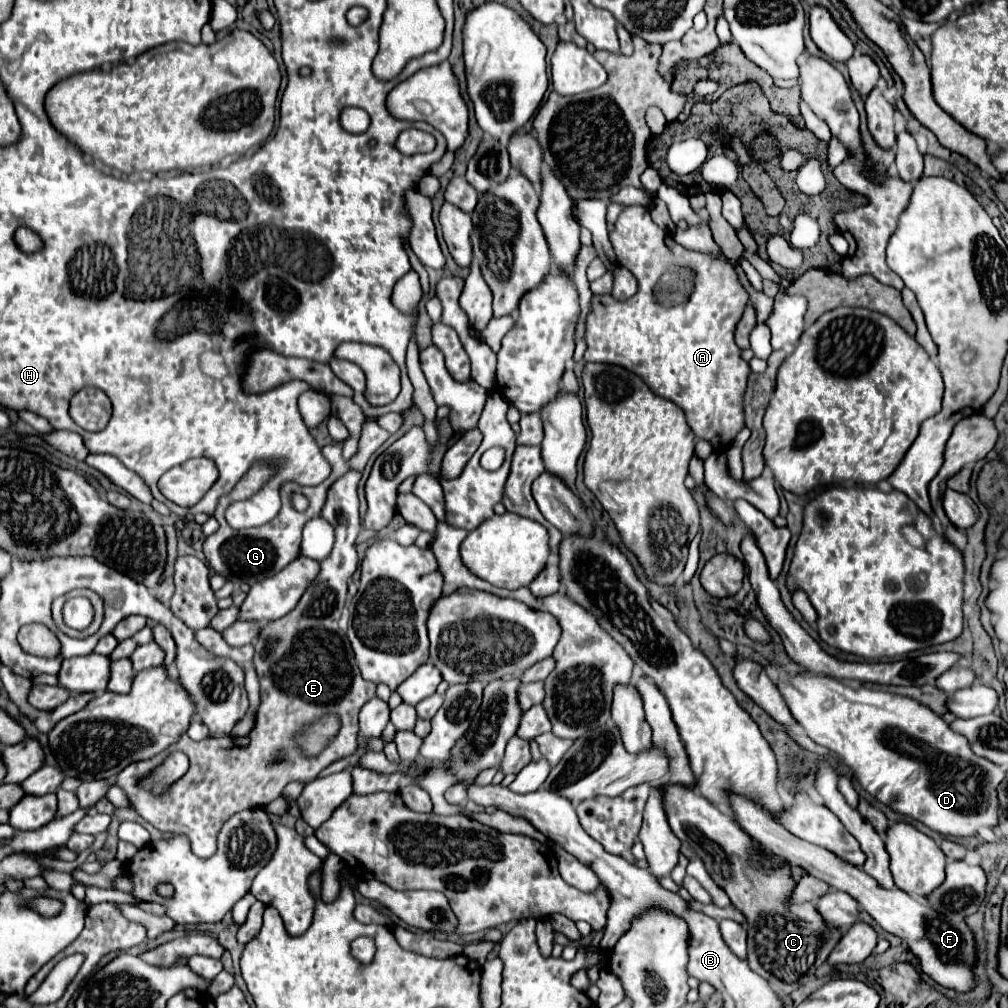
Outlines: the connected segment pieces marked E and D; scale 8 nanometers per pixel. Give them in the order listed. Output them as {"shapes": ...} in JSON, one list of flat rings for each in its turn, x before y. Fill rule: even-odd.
{"shapes":[[[349,471,347,475,343,475,341,479,337,479,331,485,331,491,327,495,327,503,323,507,321,517,325,521,329,521,335,527,335,547,331,551,331,555,327,559,321,561,321,569,317,573,317,577,313,579,313,583,307,587,307,591,303,593,303,597,299,599,297,607,293,611,289,611,287,615,283,615,277,621,269,621,261,627,259,635,255,637,255,655,253,655,253,665,257,669,259,675,259,683,261,683,261,705,259,705,259,713,255,719,255,727,251,729,251,733,243,739,213,739,207,737,203,741,191,741,187,735,181,735,179,741,175,741,171,747,171,751,183,751,187,753,191,767,189,771,177,781,173,783,173,787,161,795,161,797,153,797,147,791,137,787,137,781,149,773,153,767,157,767,161,763,161,759,167,757,167,753,159,753,151,759,145,761,135,761,131,765,127,765,119,775,117,775,117,785,125,791,127,799,129,799,129,807,139,813,145,821,153,823,155,829,163,831,163,833,173,833,173,835,189,835,191,839,191,847,195,851,195,855,199,857,211,857,217,851,217,833,221,831,221,825,235,813,243,811,243,809,257,809,267,805,271,799,277,799,283,791,283,787,291,781,311,781,319,775,321,769,325,769,327,765,331,765,333,761,345,759,349,755,353,755,359,749,357,737,359,737,359,723,357,723,357,713,359,709,375,697,375,683,367,683,357,669,353,651,351,651,351,643,345,637,345,633,339,629,339,617,341,611,345,607,345,595,347,595,347,581,349,577,355,573,357,565,359,565,359,557,357,557,357,549,355,549,355,539,361,533,361,517,359,517,359,497,357,497,357,485,359,485,361,473,357,471],[321,713,337,713,341,717,341,731,339,735,329,743,329,747,315,759,307,759,303,757,297,747,293,745,293,735,305,725,317,719,317,715]],[[779,667,777,687,805,733,821,747,835,753,857,777,859,785,883,805,899,815,925,823,931,831,953,837,973,837,981,827,993,829,999,825,997,787,1005,779,1005,769,981,755,975,755,965,735,953,731,941,715,915,699,893,695,879,689,867,689,843,683,821,675,791,675]]]}

